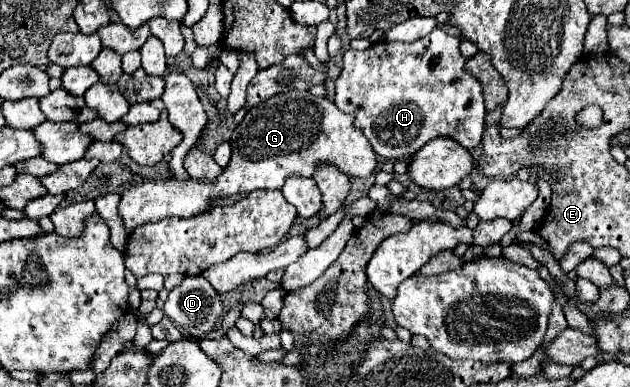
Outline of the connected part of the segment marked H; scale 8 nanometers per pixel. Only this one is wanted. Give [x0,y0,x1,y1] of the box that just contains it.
[334,27,484,161]

